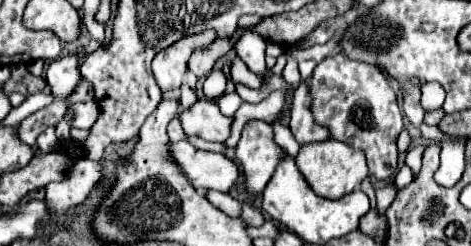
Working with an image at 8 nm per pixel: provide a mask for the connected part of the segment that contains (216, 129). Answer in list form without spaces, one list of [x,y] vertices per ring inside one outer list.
[[[197,99],[189,109],[179,113],[181,127],[187,137],[201,137],[205,141],[225,141],[231,129],[231,117],[221,115],[217,103]]]

